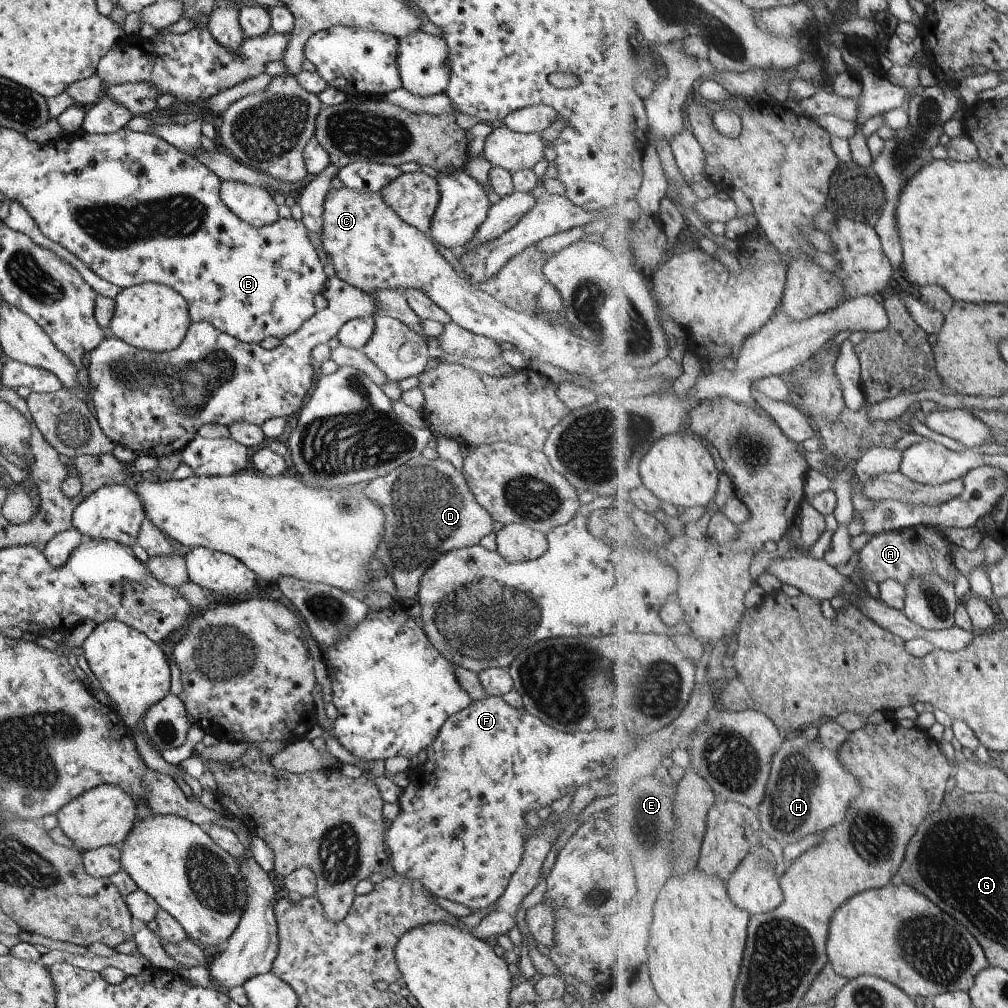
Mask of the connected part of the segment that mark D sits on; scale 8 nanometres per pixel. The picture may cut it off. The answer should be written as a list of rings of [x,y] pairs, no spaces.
[[[419,455],[416,459],[409,459],[386,475],[371,479],[363,485],[362,491],[365,498],[373,501],[384,516],[382,535],[374,556],[381,560],[385,572],[391,577],[396,594],[401,598],[415,598],[424,569],[434,563],[440,554],[477,544],[485,534],[492,531],[492,518],[475,502],[462,474],[449,461],[441,458],[424,459]]]

